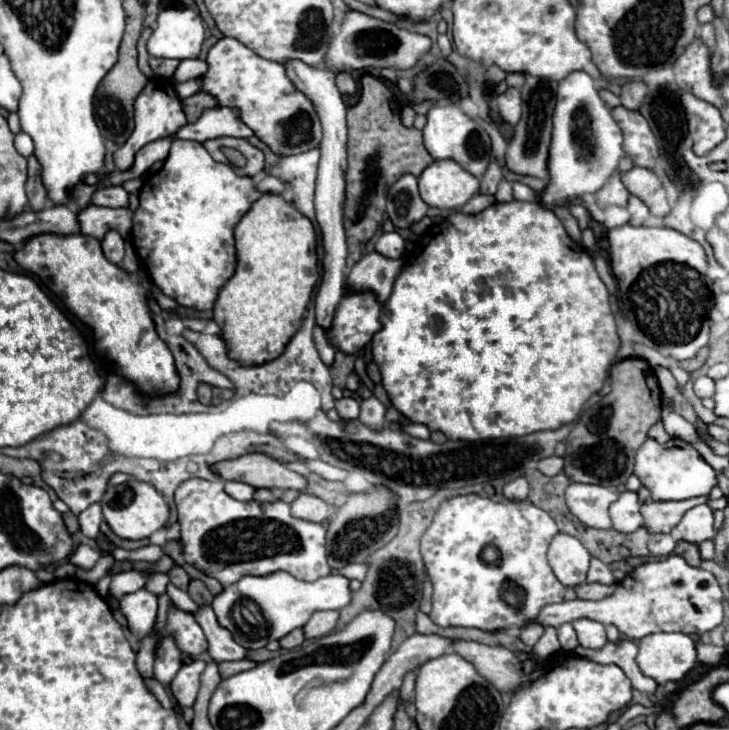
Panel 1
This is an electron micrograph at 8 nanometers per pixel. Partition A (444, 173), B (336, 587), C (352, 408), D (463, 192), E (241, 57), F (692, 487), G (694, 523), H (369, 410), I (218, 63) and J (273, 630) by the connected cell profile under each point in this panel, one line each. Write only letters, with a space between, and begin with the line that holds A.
A D
B J
C
E I
F
G
H

